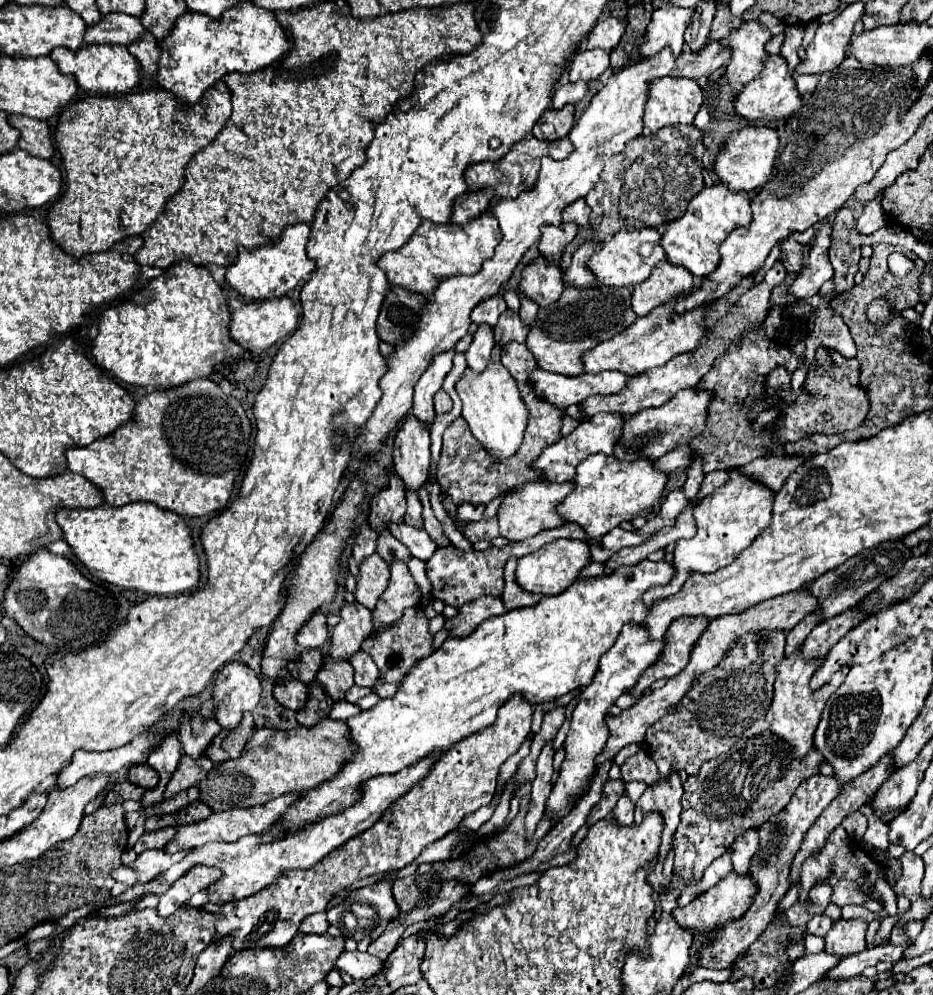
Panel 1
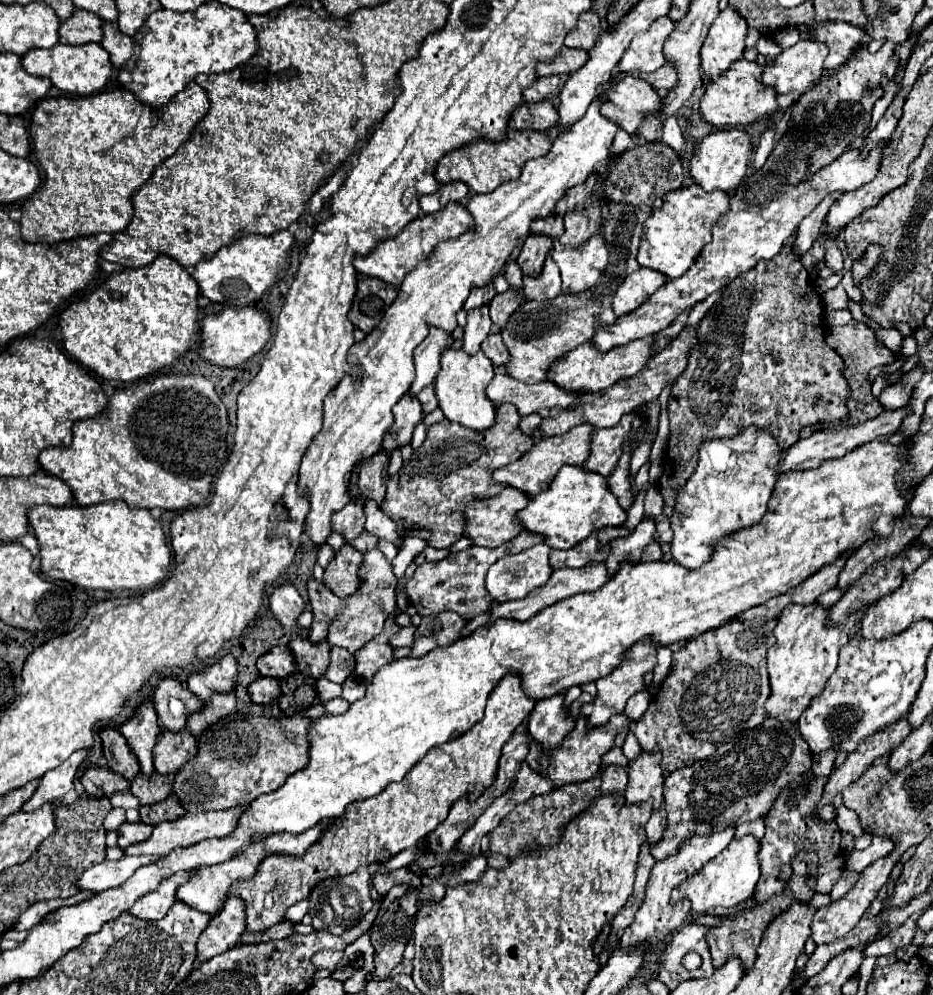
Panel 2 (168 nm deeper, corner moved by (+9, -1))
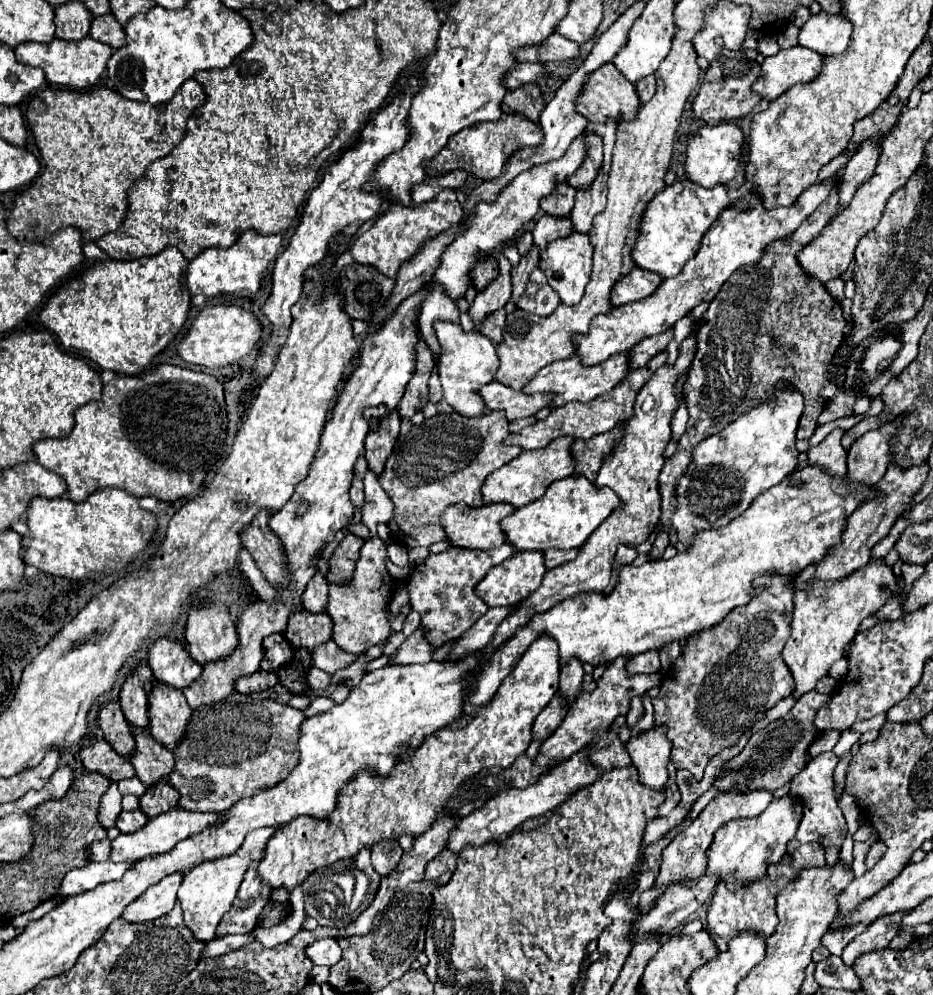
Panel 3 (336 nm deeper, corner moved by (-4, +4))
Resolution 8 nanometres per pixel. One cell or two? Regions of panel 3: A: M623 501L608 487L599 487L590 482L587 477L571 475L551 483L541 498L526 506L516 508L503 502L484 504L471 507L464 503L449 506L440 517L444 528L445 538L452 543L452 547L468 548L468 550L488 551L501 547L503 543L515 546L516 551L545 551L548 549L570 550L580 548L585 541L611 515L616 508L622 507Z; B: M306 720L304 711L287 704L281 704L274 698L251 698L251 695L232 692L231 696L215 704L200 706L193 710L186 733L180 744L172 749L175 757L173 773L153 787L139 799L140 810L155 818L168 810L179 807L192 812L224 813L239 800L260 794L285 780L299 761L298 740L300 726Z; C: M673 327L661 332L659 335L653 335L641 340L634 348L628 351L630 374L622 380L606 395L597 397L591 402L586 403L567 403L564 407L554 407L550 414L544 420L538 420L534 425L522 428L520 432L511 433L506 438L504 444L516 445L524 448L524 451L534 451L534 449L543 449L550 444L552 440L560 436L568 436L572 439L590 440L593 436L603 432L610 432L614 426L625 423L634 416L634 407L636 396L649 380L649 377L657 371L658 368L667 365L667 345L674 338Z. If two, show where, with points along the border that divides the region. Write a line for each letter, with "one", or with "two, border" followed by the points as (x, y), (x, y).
A: two, border (516, 508), (499, 524), (507, 542)
B: two, border (168, 779), (167, 781), (178, 792), (178, 806)
C: two, border (666, 349), (656, 354), (644, 365), (630, 371)

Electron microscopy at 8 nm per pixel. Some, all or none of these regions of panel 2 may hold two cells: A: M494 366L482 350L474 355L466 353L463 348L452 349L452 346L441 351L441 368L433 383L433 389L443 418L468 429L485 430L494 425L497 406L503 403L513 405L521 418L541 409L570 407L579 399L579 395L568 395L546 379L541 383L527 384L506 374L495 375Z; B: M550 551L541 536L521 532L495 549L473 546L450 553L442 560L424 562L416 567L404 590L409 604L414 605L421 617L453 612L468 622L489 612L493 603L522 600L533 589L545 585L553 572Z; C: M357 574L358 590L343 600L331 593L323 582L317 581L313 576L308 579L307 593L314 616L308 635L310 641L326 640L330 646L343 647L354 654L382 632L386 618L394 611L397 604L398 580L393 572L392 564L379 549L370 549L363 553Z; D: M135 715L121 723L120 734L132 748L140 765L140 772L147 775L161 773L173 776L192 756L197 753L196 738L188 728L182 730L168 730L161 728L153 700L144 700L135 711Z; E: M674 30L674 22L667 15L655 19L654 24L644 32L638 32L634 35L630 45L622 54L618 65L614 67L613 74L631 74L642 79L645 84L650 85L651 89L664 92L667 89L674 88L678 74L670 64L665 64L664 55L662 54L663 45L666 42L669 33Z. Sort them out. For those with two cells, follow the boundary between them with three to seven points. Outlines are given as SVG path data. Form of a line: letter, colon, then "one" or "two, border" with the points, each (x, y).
A: two, border (495, 375), (485, 387), (485, 395), (496, 406)
B: two, border (542, 542), (531, 544), (520, 552), (502, 556), (485, 572), (484, 590), (494, 602)
C: two, border (342, 600), (341, 606), (328, 621), (326, 639)
D: two, border (161, 728), (152, 750), (152, 763), (155, 772)
E: two, border (665, 64), (650, 72), (642, 72), (636, 75)

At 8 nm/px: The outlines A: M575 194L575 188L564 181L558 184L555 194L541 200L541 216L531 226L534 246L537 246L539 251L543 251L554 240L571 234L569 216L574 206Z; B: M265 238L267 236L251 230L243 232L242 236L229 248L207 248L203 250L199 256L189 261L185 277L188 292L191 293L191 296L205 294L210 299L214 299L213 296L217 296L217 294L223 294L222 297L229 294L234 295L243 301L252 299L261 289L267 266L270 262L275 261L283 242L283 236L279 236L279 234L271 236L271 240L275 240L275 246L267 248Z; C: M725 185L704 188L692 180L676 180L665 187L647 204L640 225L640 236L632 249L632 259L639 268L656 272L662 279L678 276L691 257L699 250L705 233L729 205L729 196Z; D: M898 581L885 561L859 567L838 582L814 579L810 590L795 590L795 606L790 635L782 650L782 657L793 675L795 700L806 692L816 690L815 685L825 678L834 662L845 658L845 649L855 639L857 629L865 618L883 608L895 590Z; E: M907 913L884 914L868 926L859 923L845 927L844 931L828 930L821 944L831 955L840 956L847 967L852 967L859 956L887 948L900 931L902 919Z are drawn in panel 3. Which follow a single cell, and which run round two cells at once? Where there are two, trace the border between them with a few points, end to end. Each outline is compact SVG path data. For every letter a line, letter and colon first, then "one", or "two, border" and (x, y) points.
A: two, border (541, 214), (557, 218), (568, 217)
B: one
C: one
D: one
E: two, border (867, 926), (842, 950), (840, 955)

